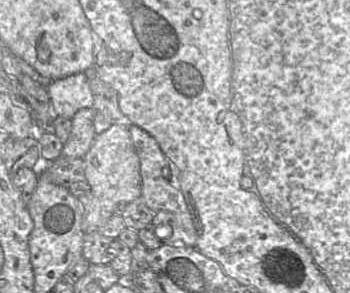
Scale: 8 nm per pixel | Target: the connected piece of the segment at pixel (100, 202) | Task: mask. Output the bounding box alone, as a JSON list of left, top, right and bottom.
[78,122,141,233]

